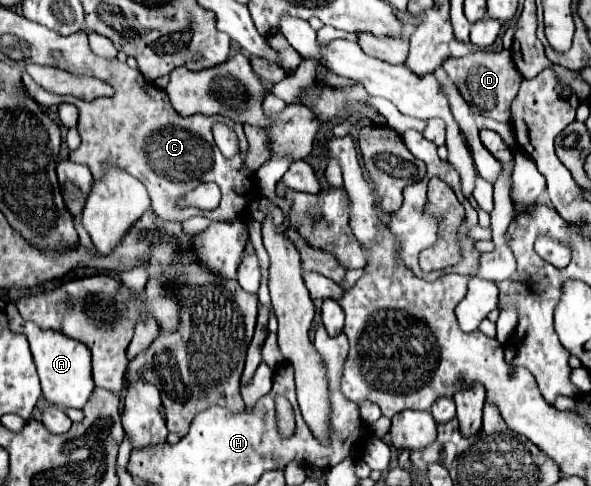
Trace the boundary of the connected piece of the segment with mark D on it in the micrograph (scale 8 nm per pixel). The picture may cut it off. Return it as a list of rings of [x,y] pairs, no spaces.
[[[478,50],[462,58],[448,58],[442,68],[454,80],[460,94],[476,114],[494,118],[510,126],[510,102],[518,94],[518,82],[522,82],[522,76],[518,74],[518,68],[514,66],[514,60],[510,58],[508,50],[502,50],[498,54]]]

